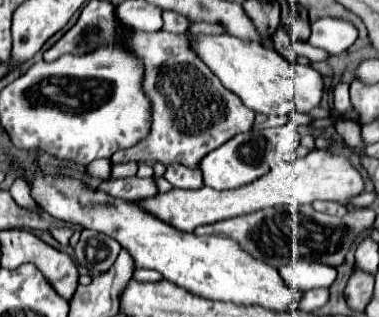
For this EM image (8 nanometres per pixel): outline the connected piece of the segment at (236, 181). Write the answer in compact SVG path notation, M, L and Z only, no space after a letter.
M264 129L258 131L248 131L232 137L218 149L210 151L202 161L200 161L204 185L214 187L214 189L238 189L242 185L248 185L248 181L256 181L256 177L262 177L268 173L268 161L266 161L266 133Z

